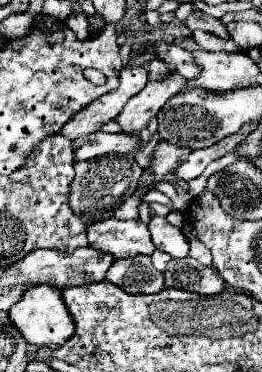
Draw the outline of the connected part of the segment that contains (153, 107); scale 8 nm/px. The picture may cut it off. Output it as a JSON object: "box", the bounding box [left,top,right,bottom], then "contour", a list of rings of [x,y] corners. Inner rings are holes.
{"box":[115,74,185,136],"contour":[[[171,74],[161,82],[147,82],[147,86],[133,96],[115,118],[115,122],[121,126],[121,134],[139,136],[141,130],[147,128],[149,120],[157,116],[161,106],[181,90],[181,82],[185,82],[185,78],[177,74]]]}

